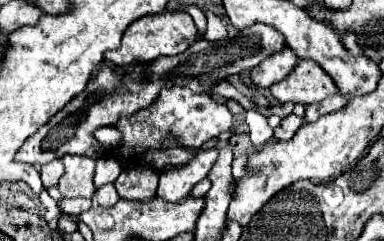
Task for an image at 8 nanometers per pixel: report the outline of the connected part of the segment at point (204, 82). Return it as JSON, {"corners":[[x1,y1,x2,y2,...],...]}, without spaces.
{"corners":[[252,25,240,31,236,37,238,41,226,37,216,43,208,39,198,39,194,45,190,45,190,49,186,49,186,53,174,57,160,57,148,65,134,67,134,71,130,73,118,73,114,67,102,65,96,77,90,79,88,87,82,93,78,93,70,103,66,103,46,125,42,125,38,133,34,133,34,137,26,139,26,143,18,151,18,161,30,165,44,165,54,157,64,157,68,153,100,157,92,155,92,145,96,145,94,131,106,125,114,125,118,117,130,117,130,113,138,113,138,109,150,107,158,99,158,93,162,89,188,87,196,93,212,93,214,87,228,75,252,69,268,55,284,47,284,37,270,25]]}

